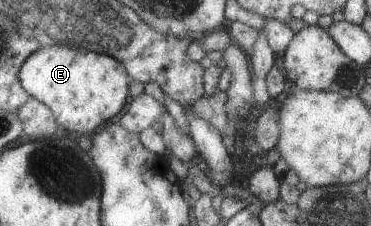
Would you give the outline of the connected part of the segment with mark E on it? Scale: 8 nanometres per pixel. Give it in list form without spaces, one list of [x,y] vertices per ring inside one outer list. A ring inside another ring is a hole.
[[[56,45],[42,47],[34,53],[24,63],[20,78],[32,97],[54,111],[60,126],[89,136],[116,121],[126,110],[130,82],[133,80],[127,66],[113,56]]]

